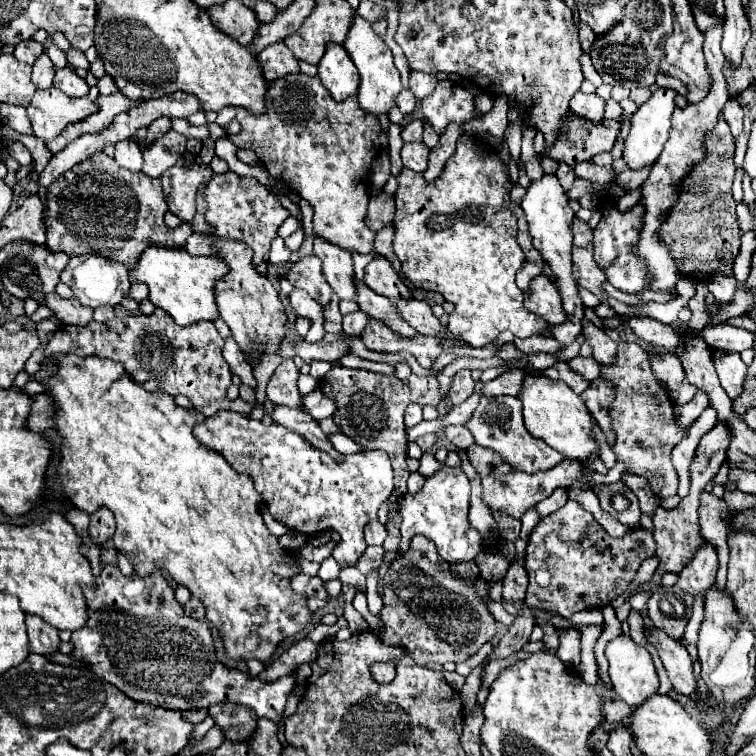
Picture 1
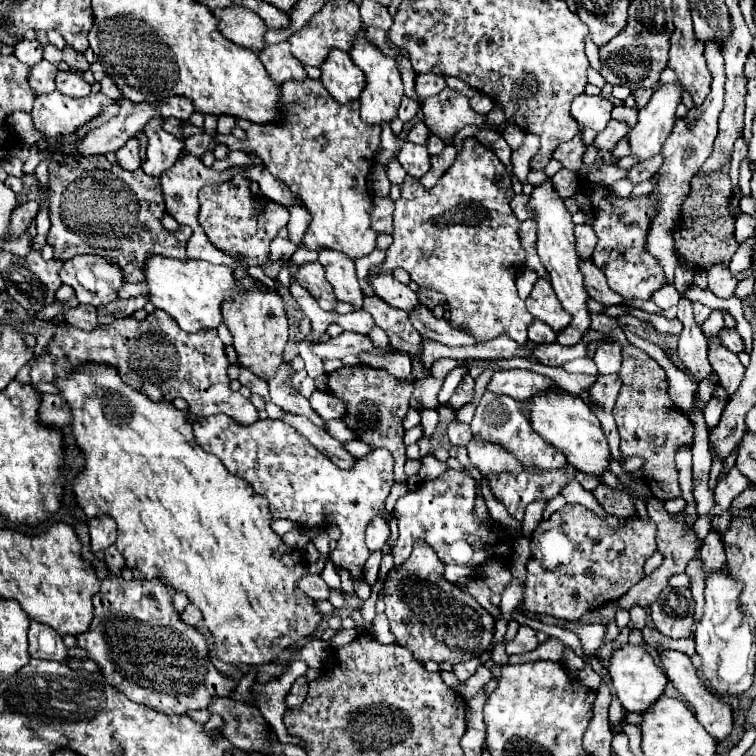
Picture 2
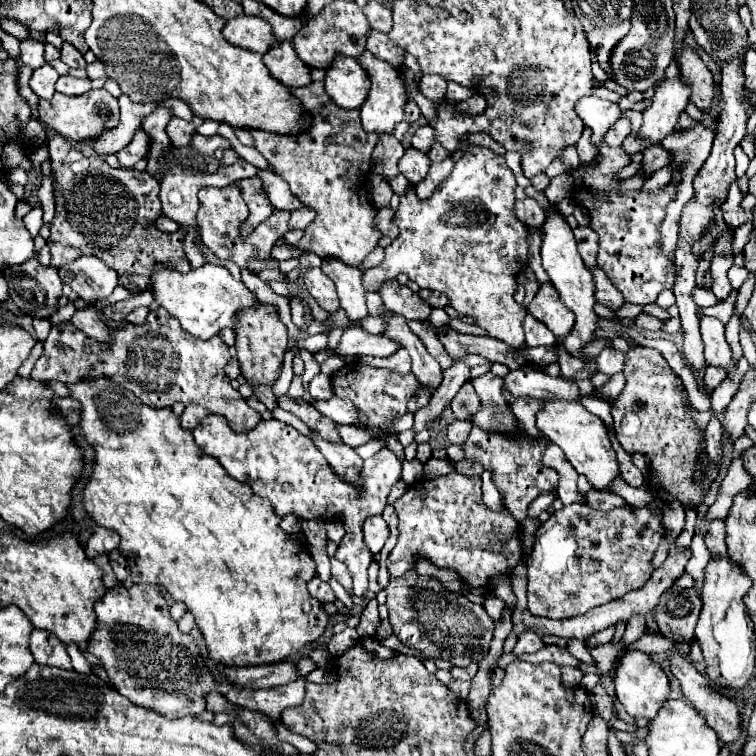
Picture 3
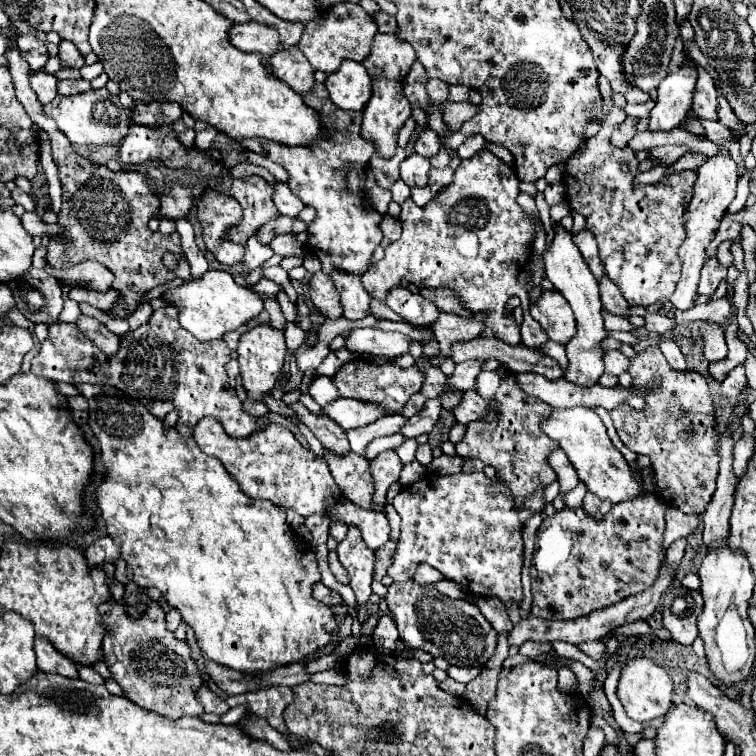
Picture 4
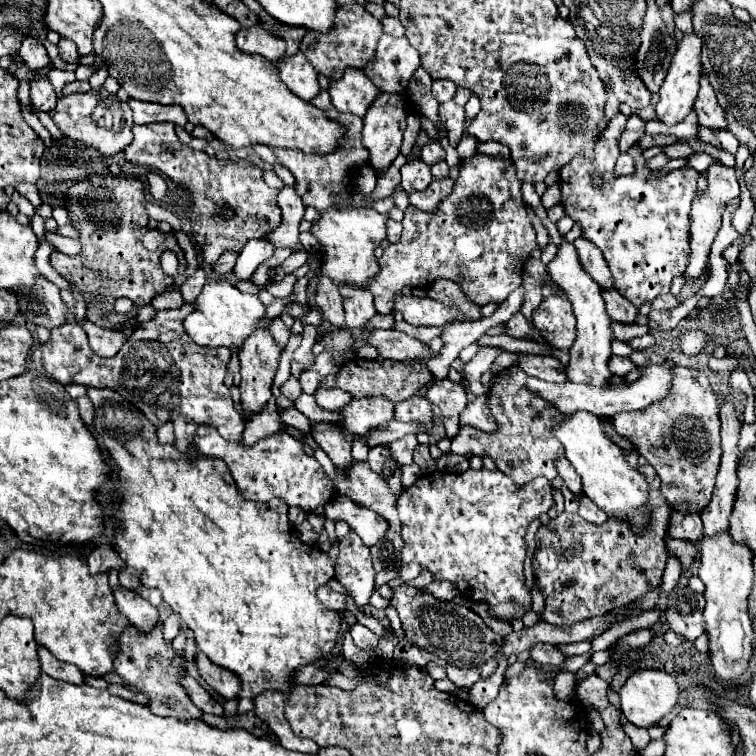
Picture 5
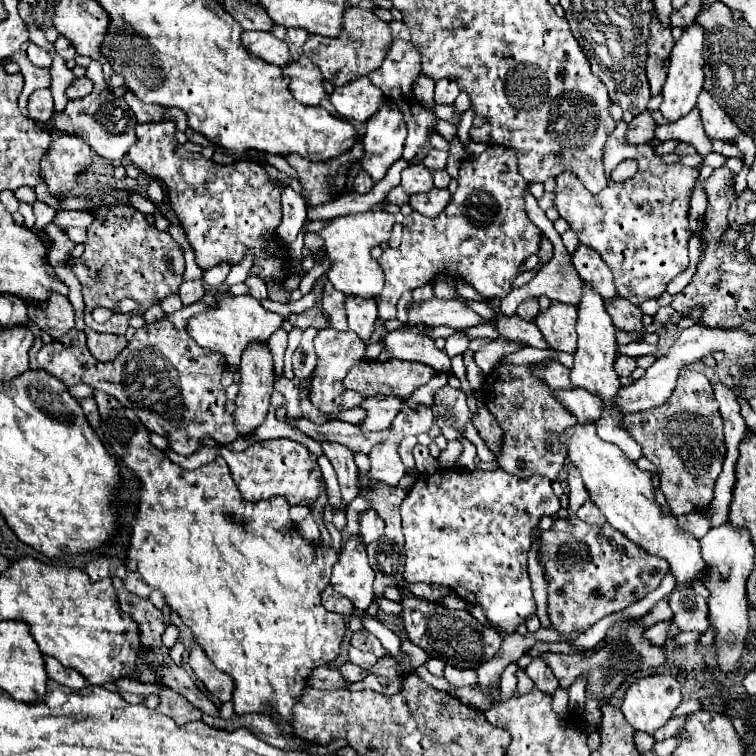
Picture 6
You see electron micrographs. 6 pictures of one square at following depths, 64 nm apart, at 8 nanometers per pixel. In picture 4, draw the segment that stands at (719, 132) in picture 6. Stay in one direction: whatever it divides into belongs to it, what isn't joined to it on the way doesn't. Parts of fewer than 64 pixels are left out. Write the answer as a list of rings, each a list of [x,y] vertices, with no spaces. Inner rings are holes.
[[[698,68],[698,82],[696,82],[692,110],[702,120],[718,120],[716,86],[714,86],[712,76],[704,68]]]

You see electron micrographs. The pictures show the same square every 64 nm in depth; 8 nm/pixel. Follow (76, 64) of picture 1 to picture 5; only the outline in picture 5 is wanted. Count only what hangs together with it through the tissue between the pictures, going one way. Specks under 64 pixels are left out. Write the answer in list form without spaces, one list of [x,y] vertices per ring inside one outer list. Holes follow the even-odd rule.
[[[60,38],[60,42],[58,42],[58,52],[60,52],[60,58],[62,58],[64,62],[78,62],[76,44],[72,44],[72,40]]]

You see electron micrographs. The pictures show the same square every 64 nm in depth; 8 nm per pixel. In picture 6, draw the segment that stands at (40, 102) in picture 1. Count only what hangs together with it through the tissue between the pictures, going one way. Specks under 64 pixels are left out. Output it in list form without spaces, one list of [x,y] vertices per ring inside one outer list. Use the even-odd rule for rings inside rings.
[[[108,88],[92,92],[80,100],[70,100],[64,112],[54,114],[52,122],[60,132],[80,132],[80,136],[88,140],[92,150],[106,160],[122,160],[128,154],[128,148],[136,144],[134,112],[128,108],[124,98],[116,98]]]

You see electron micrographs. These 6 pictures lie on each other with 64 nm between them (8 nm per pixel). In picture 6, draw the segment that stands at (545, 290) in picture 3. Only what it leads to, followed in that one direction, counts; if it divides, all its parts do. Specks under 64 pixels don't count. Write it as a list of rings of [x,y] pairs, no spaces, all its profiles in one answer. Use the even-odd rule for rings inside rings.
[[[552,302],[546,312],[536,316],[536,326],[544,334],[550,348],[560,352],[576,352],[576,318],[578,310],[568,304]]]

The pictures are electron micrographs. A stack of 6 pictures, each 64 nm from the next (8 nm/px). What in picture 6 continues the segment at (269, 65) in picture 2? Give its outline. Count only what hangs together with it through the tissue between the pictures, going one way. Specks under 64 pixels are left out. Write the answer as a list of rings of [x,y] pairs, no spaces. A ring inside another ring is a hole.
[[[302,56],[298,62],[288,64],[284,72],[290,76],[290,92],[304,106],[320,106],[328,96],[324,92],[324,76],[310,58]]]

